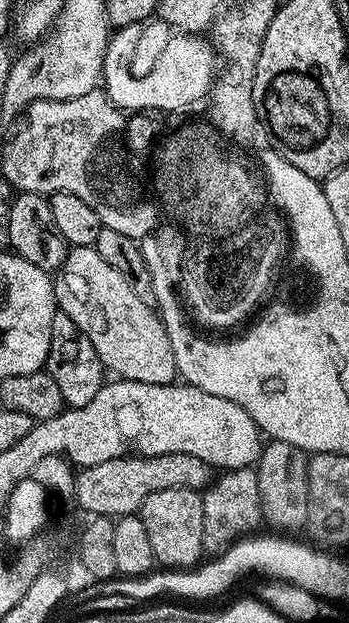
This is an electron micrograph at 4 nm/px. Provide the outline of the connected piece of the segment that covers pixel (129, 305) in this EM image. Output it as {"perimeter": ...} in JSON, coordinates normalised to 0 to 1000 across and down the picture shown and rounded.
{"perimeter":[[[215,395],[192,400],[183,424],[149,446],[149,470],[175,502],[192,504],[264,546],[264,559],[275,559],[275,571],[287,571],[295,589],[315,594],[318,602],[367,613],[401,613],[407,616],[458,616],[484,620],[513,605],[504,591],[504,571],[493,565],[493,546],[476,531],[476,522],[464,517],[456,499],[438,491],[413,488],[390,469],[378,469],[378,456],[287,411],[287,404],[264,395]]]}

